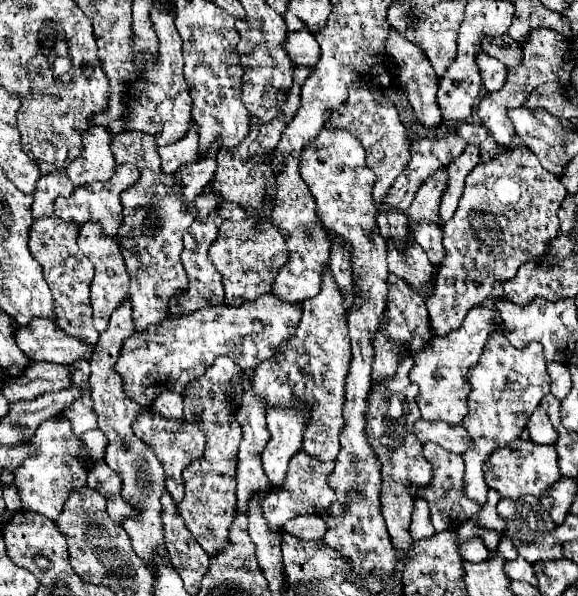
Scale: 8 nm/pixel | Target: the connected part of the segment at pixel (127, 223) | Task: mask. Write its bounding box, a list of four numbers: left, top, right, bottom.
[112,131,194,333]

